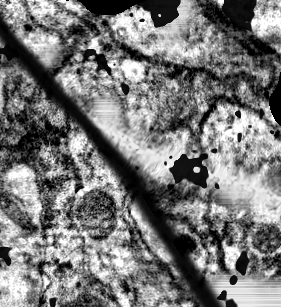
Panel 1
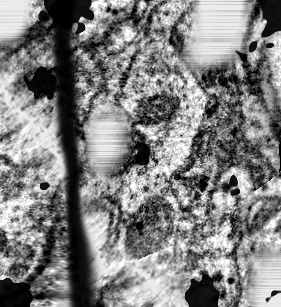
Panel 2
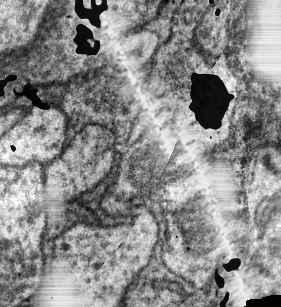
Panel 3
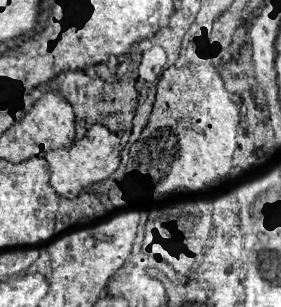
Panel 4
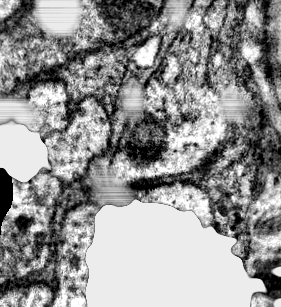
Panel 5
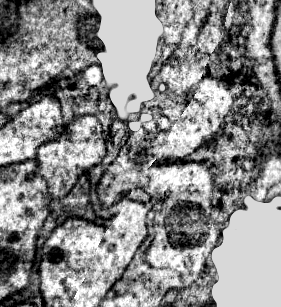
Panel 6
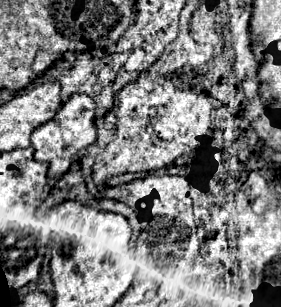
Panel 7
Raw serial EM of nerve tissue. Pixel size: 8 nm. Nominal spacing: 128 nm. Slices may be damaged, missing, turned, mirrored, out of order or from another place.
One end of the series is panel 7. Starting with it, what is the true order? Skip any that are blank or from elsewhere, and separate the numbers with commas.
7, 6, 5, 4, 3, 2, 1

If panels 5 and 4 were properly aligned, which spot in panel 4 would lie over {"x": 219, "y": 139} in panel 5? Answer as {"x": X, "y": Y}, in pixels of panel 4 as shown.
{"x": 227, "y": 154}

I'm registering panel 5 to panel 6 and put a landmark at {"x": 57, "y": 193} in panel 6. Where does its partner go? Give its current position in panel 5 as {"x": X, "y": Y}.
{"x": 69, "y": 177}

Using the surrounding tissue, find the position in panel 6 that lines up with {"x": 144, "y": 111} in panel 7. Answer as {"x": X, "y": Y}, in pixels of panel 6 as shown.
{"x": 147, "y": 129}

